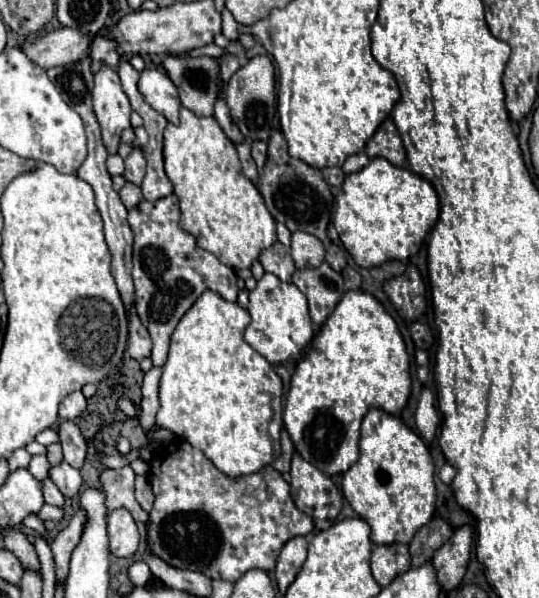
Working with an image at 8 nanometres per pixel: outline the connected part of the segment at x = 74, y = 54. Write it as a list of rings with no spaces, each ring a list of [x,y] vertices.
[[[60,27],[38,37],[30,45],[24,45],[22,49],[42,69],[50,69],[86,59],[92,39],[94,35],[84,35],[82,31],[72,27]]]

